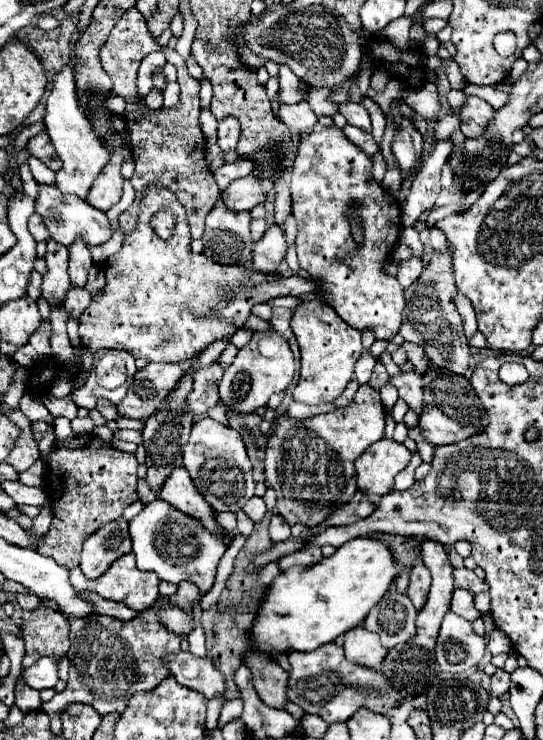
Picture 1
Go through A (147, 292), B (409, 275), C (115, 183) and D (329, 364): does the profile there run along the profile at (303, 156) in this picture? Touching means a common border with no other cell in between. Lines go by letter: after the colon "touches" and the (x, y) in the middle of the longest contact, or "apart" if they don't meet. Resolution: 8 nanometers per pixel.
A: touches (314, 282)
B: touches (399, 282)
C: apart
D: touches (336, 313)

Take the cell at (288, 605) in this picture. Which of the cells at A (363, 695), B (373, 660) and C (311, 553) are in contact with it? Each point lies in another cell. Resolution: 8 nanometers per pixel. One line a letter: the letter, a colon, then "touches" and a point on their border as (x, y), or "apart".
A: touches (309, 651)
B: touches (350, 629)
C: touches (303, 565)

